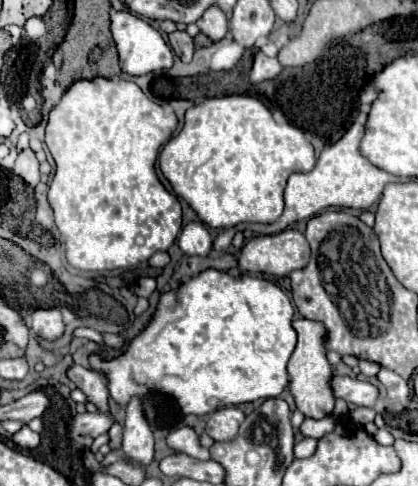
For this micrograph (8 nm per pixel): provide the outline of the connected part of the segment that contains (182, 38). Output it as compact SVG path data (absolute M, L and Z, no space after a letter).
M174 30L172 34L168 34L168 40L170 40L172 50L180 56L182 62L190 62L192 60L194 38L186 30Z

